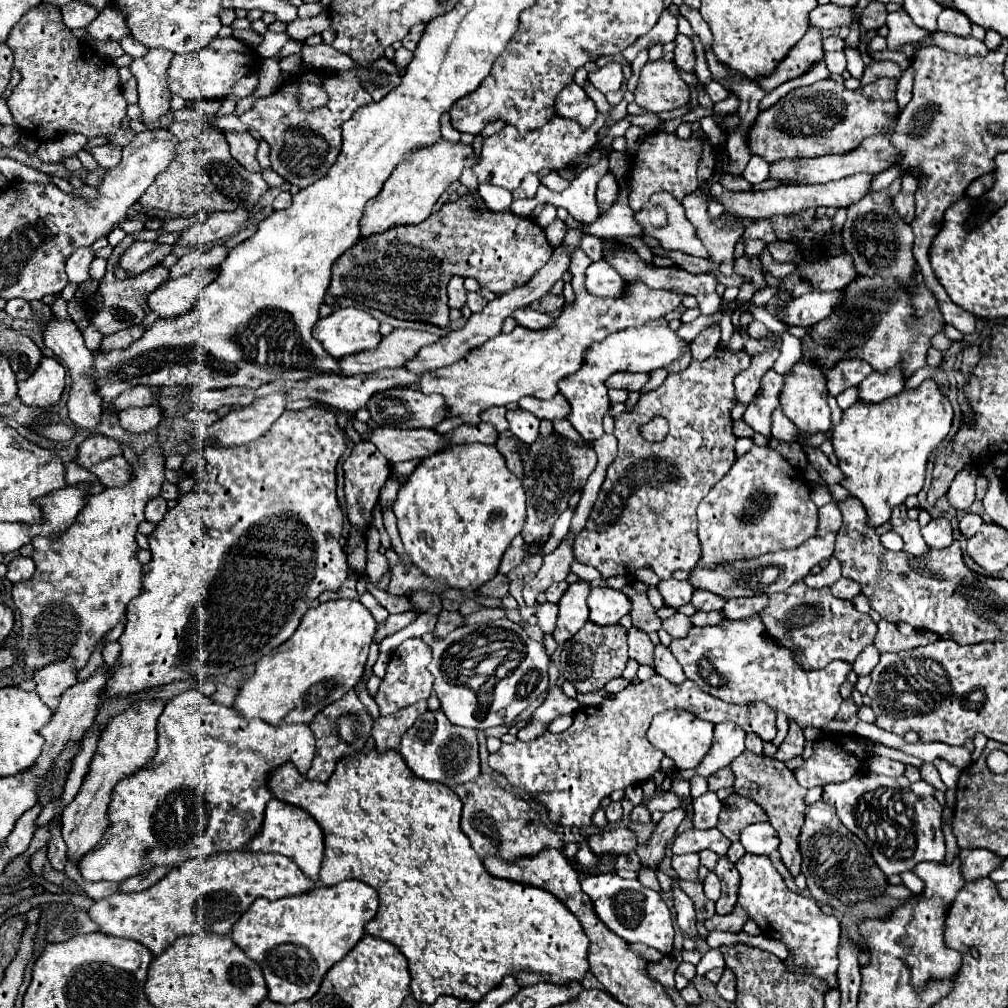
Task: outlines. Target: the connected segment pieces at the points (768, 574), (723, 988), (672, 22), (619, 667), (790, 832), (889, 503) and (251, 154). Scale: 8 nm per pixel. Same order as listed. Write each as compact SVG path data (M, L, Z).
M823 535L823 537L811 537L807 543L791 549L791 551L779 551L779 553L765 553L761 557L753 559L741 559L733 563L719 565L715 571L695 567L689 573L689 583L695 589L705 589L711 591L723 599L731 597L751 597L751 595L761 595L761 593L775 593L775 591L785 591L793 583L801 581L805 575L809 575L809 569L817 565L823 559L829 559L833 555L835 547L835 535Z
M725 971L721 981L717 983L717 991L725 1001L735 1001L735 977L731 975L731 971Z
M663 13L661 19L659 19L659 23L657 23L657 27L651 33L643 35L641 39L637 39L633 45L629 45L623 51L623 57L631 63L637 57L639 51L649 49L655 43L667 43L667 41L675 39L675 33L677 33L677 19L675 19L675 15L673 13Z
M585 623L585 627L575 633L561 651L561 673L567 681L573 683L577 693L591 693L605 687L607 681L621 677L625 665L629 661L627 655L627 633L621 625L615 627L595 627L593 623Z
M743 751L743 755L739 755L729 767L735 775L735 785L733 785L735 793L753 799L767 813L769 823L773 825L773 829L777 831L777 837L781 841L779 843L781 861L785 863L785 867L789 869L789 873L795 879L799 875L799 865L801 865L797 835L803 825L803 811L805 811L803 797L807 791L803 787L799 787L799 783L795 783L795 775L791 775L791 771L785 767L785 763L781 763L773 757L767 757L767 755L755 755L751 751Z
M925 379L917 389L903 391L879 405L855 403L843 411L841 423L831 431L839 469L845 475L841 485L857 497L867 511L867 525L881 527L891 519L891 511L903 505L909 495L923 489L925 467L931 451L947 437L953 409L937 383Z
M223 131L231 155L249 171L261 171L257 163L257 141L247 131Z

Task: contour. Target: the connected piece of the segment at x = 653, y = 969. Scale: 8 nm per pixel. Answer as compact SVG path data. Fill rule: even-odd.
M676 933L674 936L675 949L673 954L669 955L669 957L663 957L661 963L653 963L653 965L649 963L649 967L647 967L649 977L653 977L655 981L659 981L663 987L673 987L675 985L675 981L673 981L675 969L677 969L679 963L683 962L681 957L683 942L684 935L682 933Z

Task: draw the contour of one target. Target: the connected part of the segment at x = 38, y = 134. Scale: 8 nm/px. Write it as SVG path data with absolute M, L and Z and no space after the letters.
M41 3L27 11L11 29L7 45L15 55L15 67L23 75L7 99L7 107L19 127L29 131L33 139L43 141L63 133L83 133L87 137L105 135L117 147L131 143L135 133L121 125L127 101L121 95L117 67L105 63L103 73L103 59L91 53L91 47L83 47L61 23L61 11L57 7Z

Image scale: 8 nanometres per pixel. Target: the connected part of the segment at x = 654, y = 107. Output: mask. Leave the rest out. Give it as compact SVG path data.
M659 59L643 65L635 89L635 103L641 109L653 113L673 111L687 105L689 95L689 87L681 79L673 61Z

